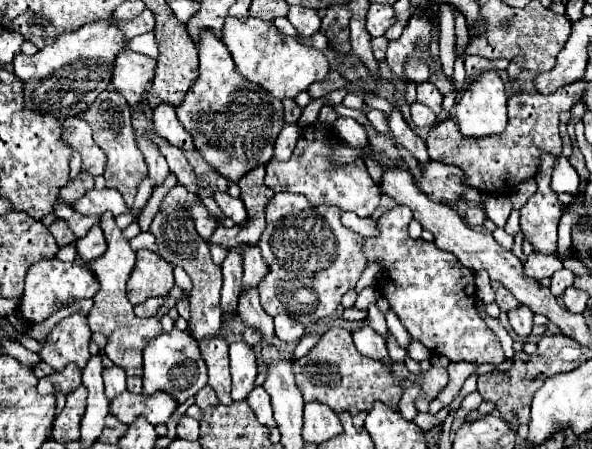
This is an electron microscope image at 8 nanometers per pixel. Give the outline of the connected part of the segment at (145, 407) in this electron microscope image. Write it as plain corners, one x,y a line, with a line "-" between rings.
125,391
121,397
117,397
117,401
111,403
111,413
117,413
117,417
121,417
121,421
125,421
127,425
137,415
143,415
153,425
167,423
177,413
177,409
177,399
163,391
155,391
153,395
135,395

